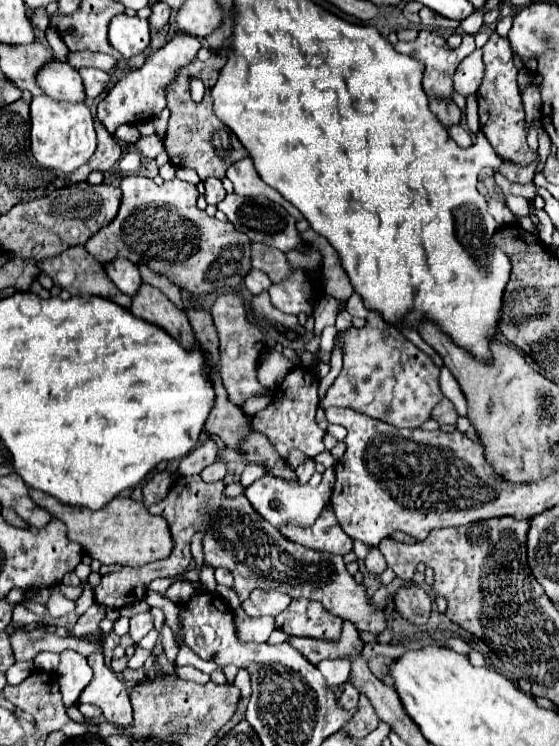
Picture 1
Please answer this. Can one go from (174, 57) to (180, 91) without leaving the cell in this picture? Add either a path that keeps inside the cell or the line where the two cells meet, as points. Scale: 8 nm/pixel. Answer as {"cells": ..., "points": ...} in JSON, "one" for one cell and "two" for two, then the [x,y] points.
{"cells":"two","points":[[167,107],[167,88],[173,82],[176,82],[180,71],[184,67],[187,67],[192,61],[197,59]]}

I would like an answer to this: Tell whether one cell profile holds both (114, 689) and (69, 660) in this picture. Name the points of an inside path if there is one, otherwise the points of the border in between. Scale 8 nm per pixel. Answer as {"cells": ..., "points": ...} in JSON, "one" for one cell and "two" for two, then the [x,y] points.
{"cells":"two","points":[[79,704],[82,691],[93,679],[93,667],[88,663],[87,656]]}

